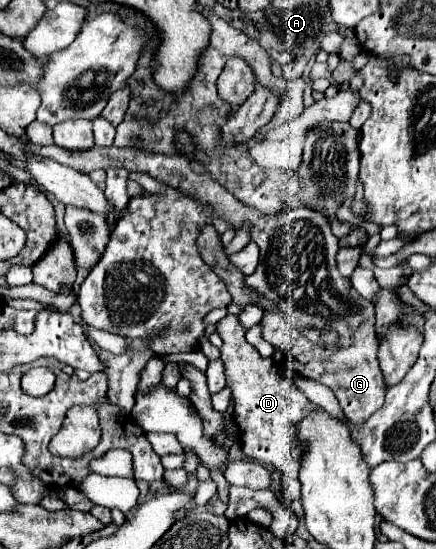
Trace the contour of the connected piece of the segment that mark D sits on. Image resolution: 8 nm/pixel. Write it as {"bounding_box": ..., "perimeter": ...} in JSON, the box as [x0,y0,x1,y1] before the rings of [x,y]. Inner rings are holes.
{"bounding_box":[215,314,307,516],"perimeter":[[[227,314],[223,320],[219,320],[215,324],[215,332],[221,336],[223,346],[221,346],[221,360],[225,362],[225,376],[227,376],[227,386],[233,392],[233,410],[235,410],[235,422],[241,430],[241,446],[243,452],[263,464],[273,464],[281,470],[283,478],[281,478],[281,486],[283,486],[283,494],[285,498],[293,504],[291,510],[295,516],[303,514],[301,508],[301,498],[299,498],[299,446],[295,446],[295,422],[299,422],[299,418],[303,418],[303,410],[307,410],[307,396],[287,378],[283,378],[273,360],[263,360],[261,354],[245,340],[245,328],[239,324],[239,318],[235,314]]]}

